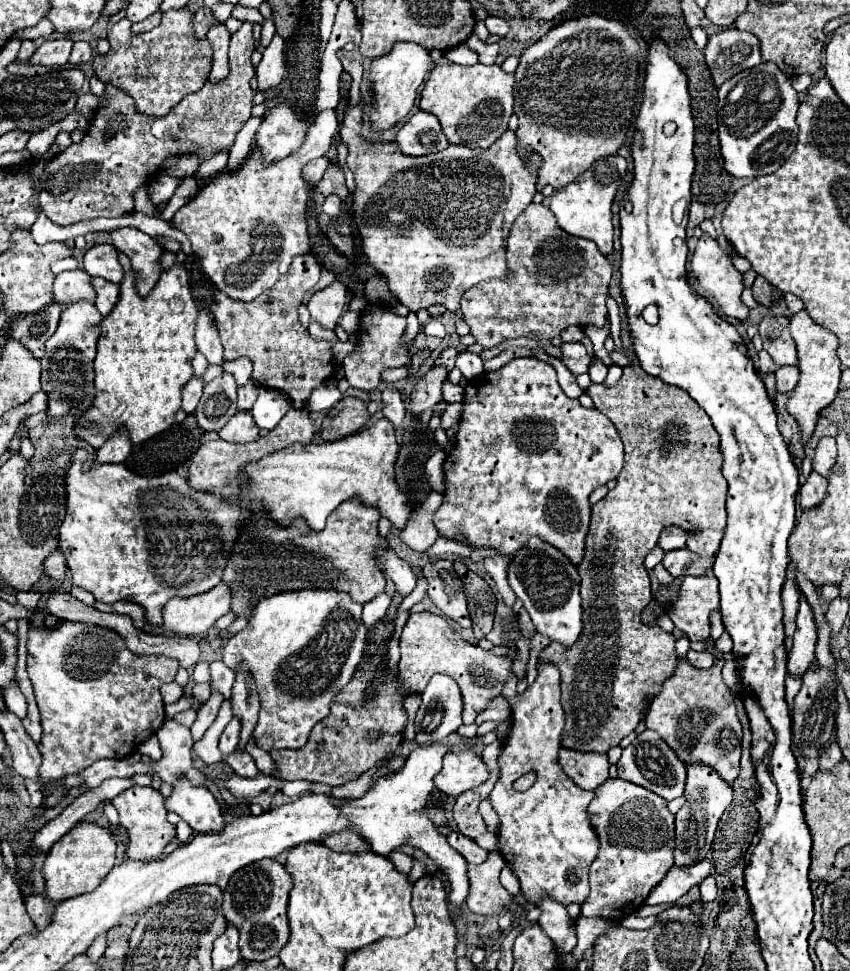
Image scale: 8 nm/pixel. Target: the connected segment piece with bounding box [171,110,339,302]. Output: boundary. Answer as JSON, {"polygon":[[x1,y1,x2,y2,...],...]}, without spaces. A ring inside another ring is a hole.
{"polygon":[[323,110,317,114,319,120,315,120,309,128,307,140,303,146,281,158,279,162,273,162,269,166,263,164,261,150,251,150,251,154,245,158,245,162,235,172,219,172,211,182,201,188,191,202,181,206,177,214,173,216,171,224,173,228,181,230,193,244,193,252,201,262,203,272,209,276,209,280,227,296,235,300,249,302,263,294,267,288,271,288,281,274,285,274,291,266,293,256,301,256,309,252,309,236,307,236,307,220,305,210,309,202,309,190,301,178,301,170,307,162,325,156,333,136,339,128,339,120,335,110]]}

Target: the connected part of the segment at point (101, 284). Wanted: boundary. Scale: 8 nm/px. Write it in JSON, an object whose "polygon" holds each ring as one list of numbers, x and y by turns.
{"polygon":[[93,278,93,286,95,286,95,292,97,292,95,306,99,308,99,312,103,316,107,316,119,300,119,284,111,284,103,278]]}

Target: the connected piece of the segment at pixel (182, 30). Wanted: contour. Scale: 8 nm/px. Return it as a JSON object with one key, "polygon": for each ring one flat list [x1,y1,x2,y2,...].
{"polygon":[[187,6,167,10,163,12,161,24,143,34,133,34,127,18,119,20,107,34,111,50,105,56,93,58,95,76,129,94,135,100,137,112,157,118,165,116,183,96,201,90,211,72,211,44,207,38,195,38,191,16,193,12]]}

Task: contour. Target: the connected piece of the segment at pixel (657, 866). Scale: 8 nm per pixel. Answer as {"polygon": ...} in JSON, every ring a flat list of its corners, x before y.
{"polygon":[[609,778,595,790,589,816,601,848,589,870,591,894,581,906,581,916,625,918,645,904,649,892,673,866,675,816,663,798,621,778]]}

